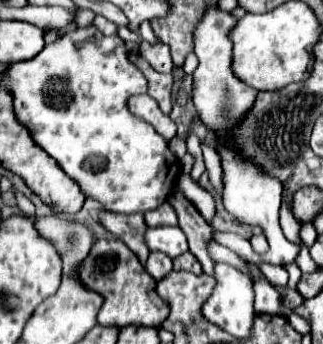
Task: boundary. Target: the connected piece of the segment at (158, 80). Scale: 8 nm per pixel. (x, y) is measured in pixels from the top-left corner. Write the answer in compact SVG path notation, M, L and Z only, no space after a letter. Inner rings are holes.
M130 56L130 60L144 72L144 76L148 80L148 94L160 104L164 114L170 114L170 110L172 110L172 74L158 74L156 70L152 70L152 66L144 58Z

